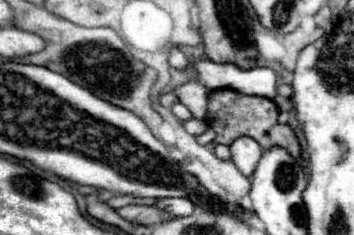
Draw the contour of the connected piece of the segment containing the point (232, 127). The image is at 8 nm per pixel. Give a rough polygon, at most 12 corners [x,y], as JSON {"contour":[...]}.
{"contour":[[234,90],[210,94],[208,120],[214,144],[240,136],[264,150],[300,144],[278,106],[262,96]]}

